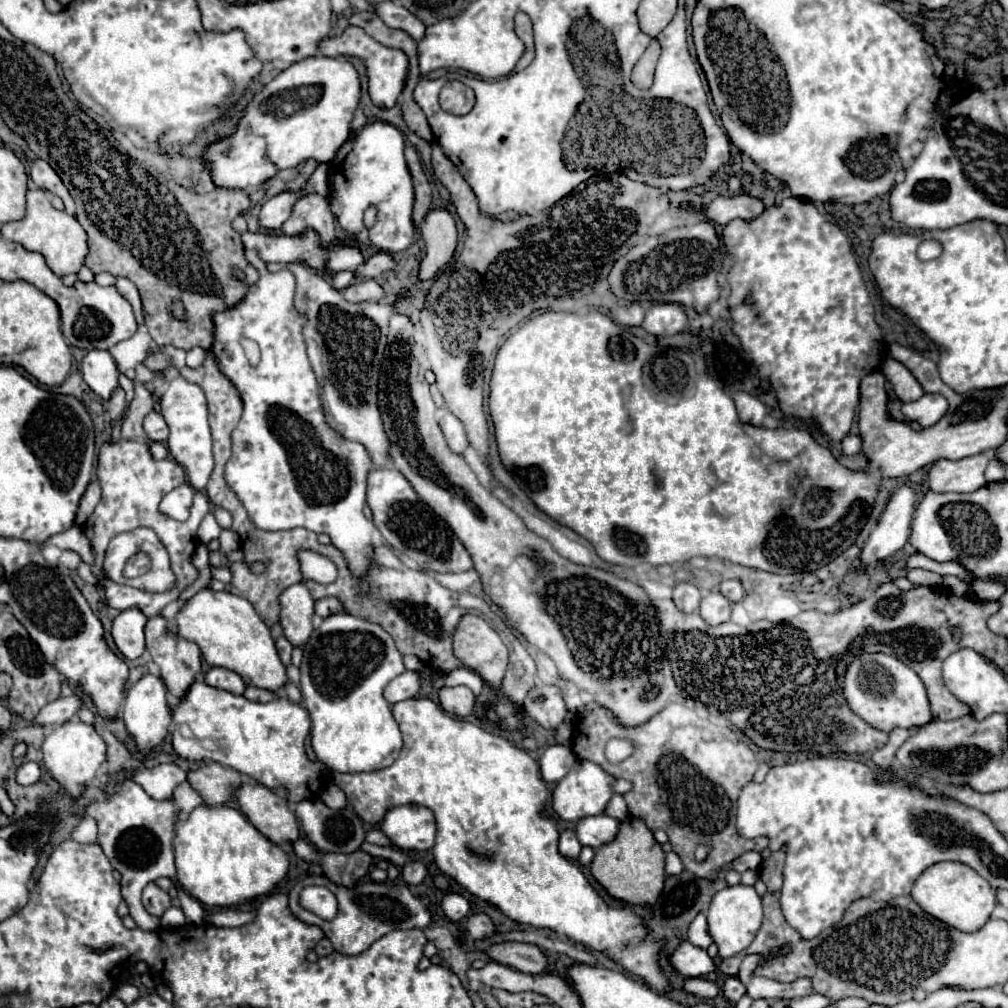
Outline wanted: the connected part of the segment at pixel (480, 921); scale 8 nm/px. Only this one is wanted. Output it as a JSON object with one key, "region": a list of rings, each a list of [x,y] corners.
{"region":[[[474,913],[466,919],[466,931],[472,939],[482,941],[482,939],[490,939],[496,935],[496,927],[492,923],[492,919],[486,913]]]}

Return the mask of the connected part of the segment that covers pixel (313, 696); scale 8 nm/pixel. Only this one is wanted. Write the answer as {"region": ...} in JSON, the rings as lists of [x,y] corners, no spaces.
{"region":[[[348,613],[326,617],[304,647],[300,671],[302,701],[312,719],[312,747],[326,769],[368,773],[390,767],[398,759],[402,733],[382,691],[406,669],[394,639],[380,625]]]}

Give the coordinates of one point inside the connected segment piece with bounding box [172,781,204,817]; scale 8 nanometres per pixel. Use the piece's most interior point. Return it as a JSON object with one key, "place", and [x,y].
{"place":[186,798]}

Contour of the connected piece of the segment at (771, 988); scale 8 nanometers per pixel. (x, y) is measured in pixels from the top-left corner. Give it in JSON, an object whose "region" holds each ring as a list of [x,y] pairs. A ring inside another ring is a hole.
{"region":[[[752,977],[748,989],[750,989],[748,991],[750,997],[758,995],[758,999],[766,999],[766,1001],[792,999],[792,997],[800,997],[802,989],[812,989],[812,981],[806,977],[800,977],[798,981],[792,981],[792,983],[780,983],[766,977]]]}

